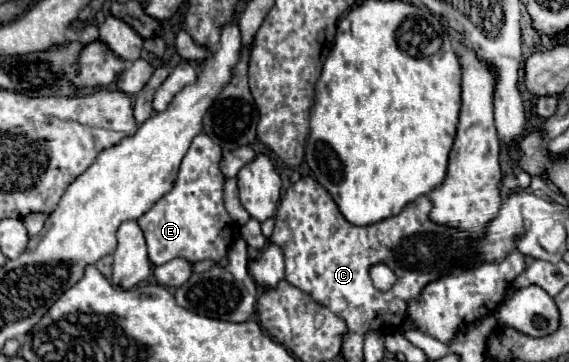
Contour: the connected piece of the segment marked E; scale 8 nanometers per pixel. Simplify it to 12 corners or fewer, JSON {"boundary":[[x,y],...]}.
{"boundary":[[200,132],[136,220],[154,266],[226,264],[220,146]]}

